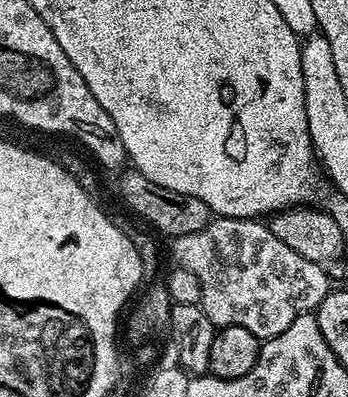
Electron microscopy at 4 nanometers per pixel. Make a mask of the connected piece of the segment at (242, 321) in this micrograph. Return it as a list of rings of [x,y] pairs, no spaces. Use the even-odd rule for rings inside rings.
[[[216,216],[198,232],[177,238],[171,245],[176,262],[198,276],[201,284],[199,307],[217,328],[237,326],[254,332],[258,339],[273,338],[278,336],[278,332],[286,332],[298,315],[315,311],[330,289],[328,274],[324,271],[327,269],[321,263],[306,260],[306,256],[298,256],[298,252],[282,244],[282,240],[278,240],[278,236],[274,236],[274,232],[270,232],[263,221],[254,218]]]

